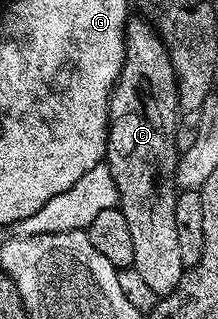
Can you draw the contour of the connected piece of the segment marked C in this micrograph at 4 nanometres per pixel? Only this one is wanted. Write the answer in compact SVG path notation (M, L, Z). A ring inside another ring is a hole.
M135 16L128 21L127 39L125 40L125 60L121 64L121 72L119 78L115 81L115 87L111 93L109 100L109 120L107 121L107 156L105 164L113 172L113 180L117 184L117 192L119 193L119 209L125 216L125 220L129 223L129 233L133 235L133 268L137 272L141 272L143 277L149 284L149 288L153 288L153 292L160 296L166 296L173 292L173 288L177 288L177 284L181 280L185 269L181 260L181 244L177 244L177 220L175 219L175 199L177 197L177 187L175 184L175 165L179 163L181 153L180 147L175 147L175 133L179 130L179 118L181 119L181 111L179 108L179 89L177 88L177 80L173 72L173 64L169 52L165 48L165 44L161 40L159 33L147 23L147 19L142 16Z

